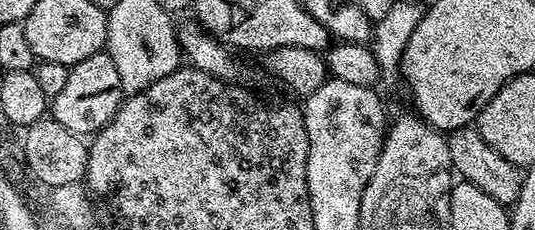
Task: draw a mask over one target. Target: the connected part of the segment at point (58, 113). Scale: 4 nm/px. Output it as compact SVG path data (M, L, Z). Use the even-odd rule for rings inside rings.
M102 50L93 53L93 57L85 57L85 61L70 64L65 86L55 99L50 100L49 115L65 125L69 133L93 137L117 113L124 98L121 77L117 77L117 65L113 65L113 57L109 57L106 50Z

